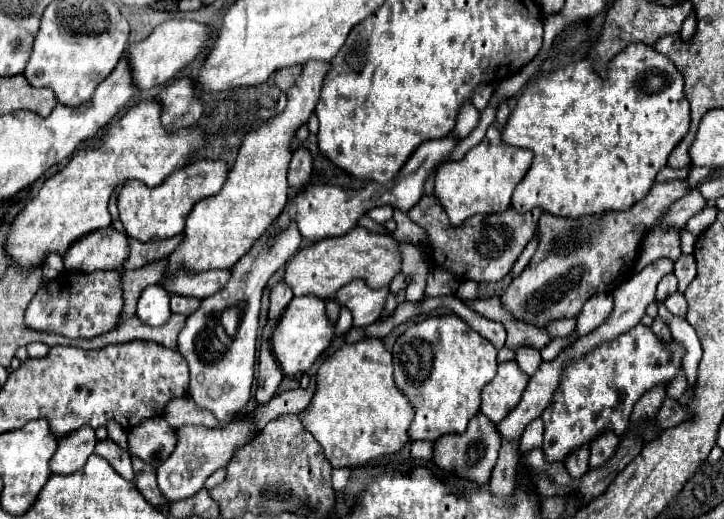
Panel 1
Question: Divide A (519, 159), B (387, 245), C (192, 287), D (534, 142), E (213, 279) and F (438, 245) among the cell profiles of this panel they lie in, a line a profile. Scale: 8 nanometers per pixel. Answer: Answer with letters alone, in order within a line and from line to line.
A
B
C E
D
F

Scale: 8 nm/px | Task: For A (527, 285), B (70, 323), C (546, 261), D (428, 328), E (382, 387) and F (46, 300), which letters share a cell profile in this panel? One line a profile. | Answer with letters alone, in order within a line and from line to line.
A C
B F
D
E

